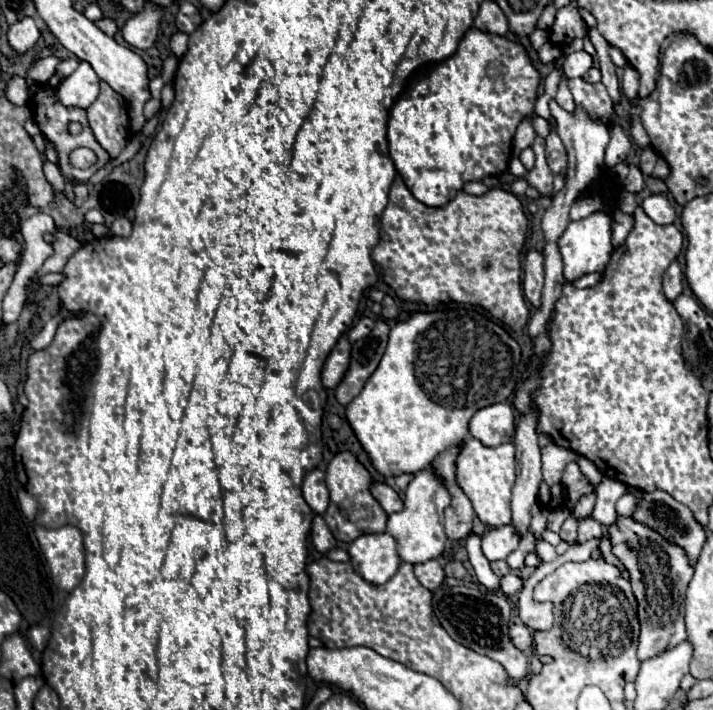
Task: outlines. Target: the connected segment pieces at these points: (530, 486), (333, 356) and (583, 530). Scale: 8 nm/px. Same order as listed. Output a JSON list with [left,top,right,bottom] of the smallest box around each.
[[512,414,542,538],[322,336,350,388],[578,518,602,544]]

